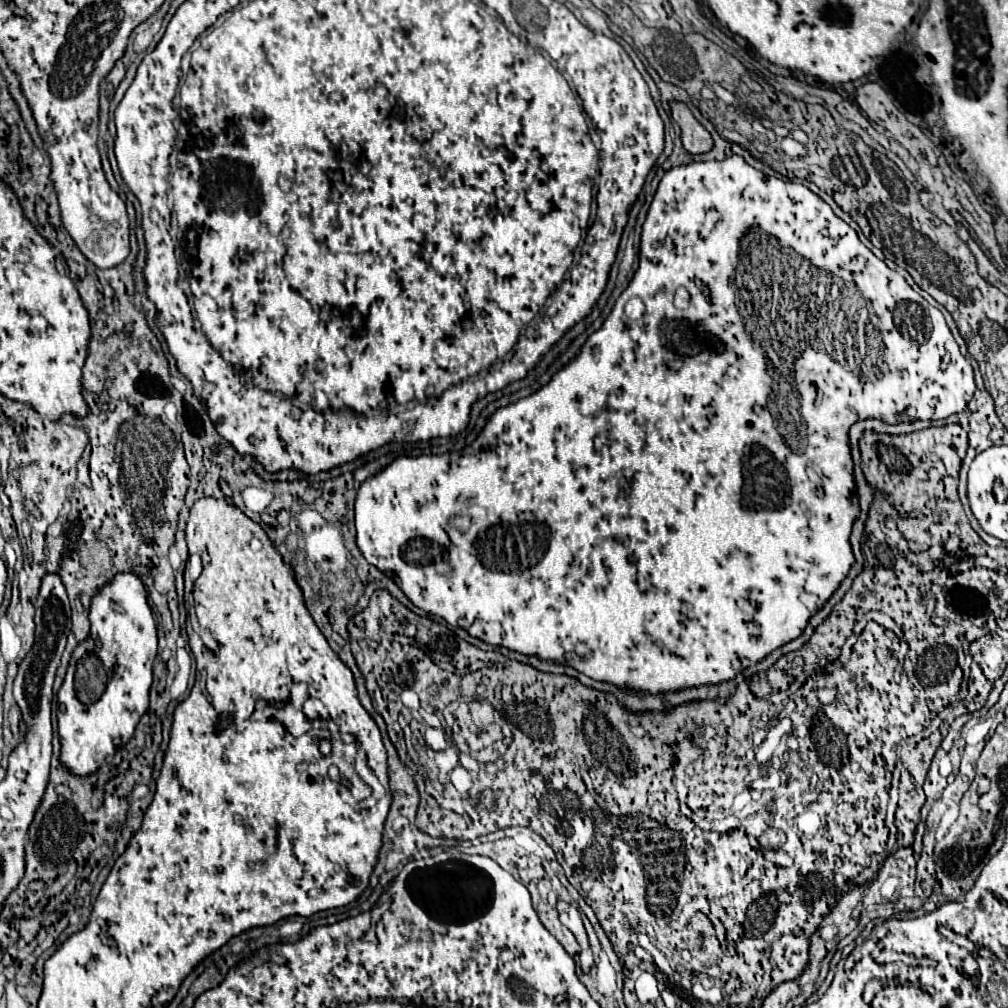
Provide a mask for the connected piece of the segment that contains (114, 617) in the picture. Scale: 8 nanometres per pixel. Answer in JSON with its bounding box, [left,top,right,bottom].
[58,572,156,776]

